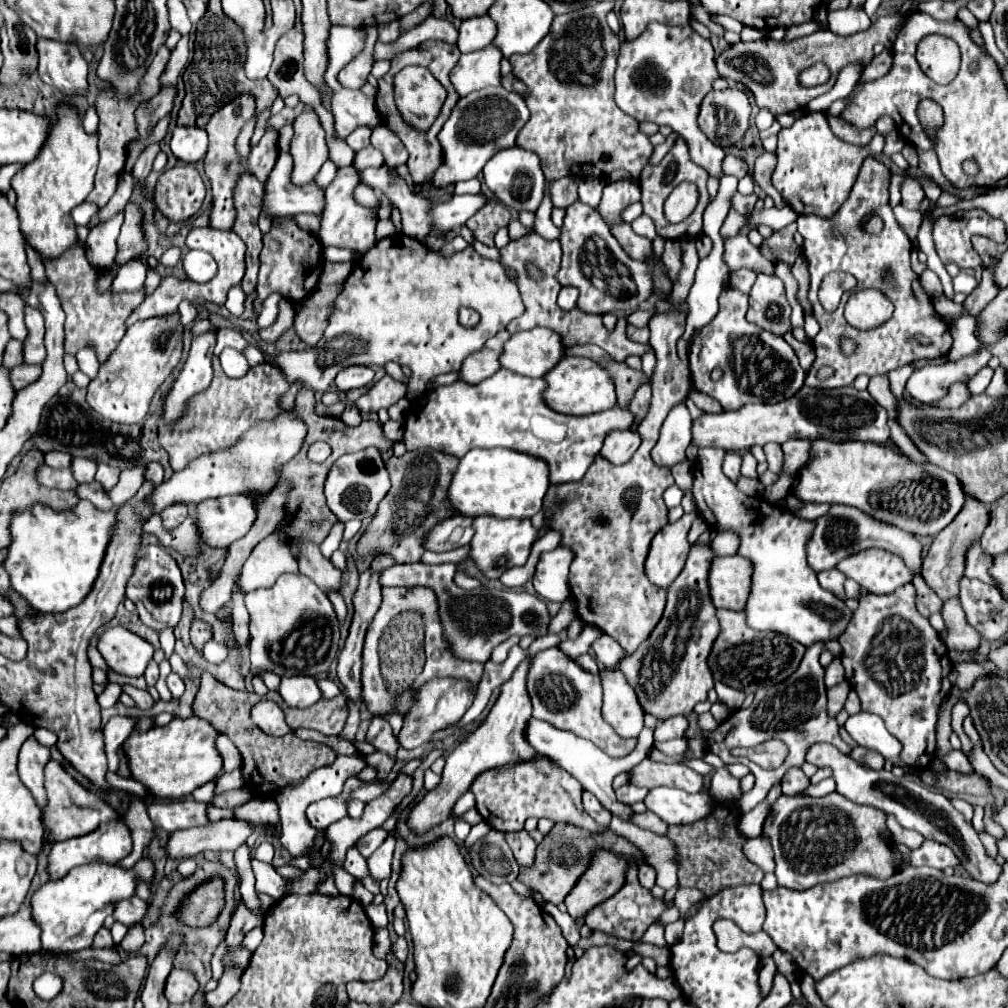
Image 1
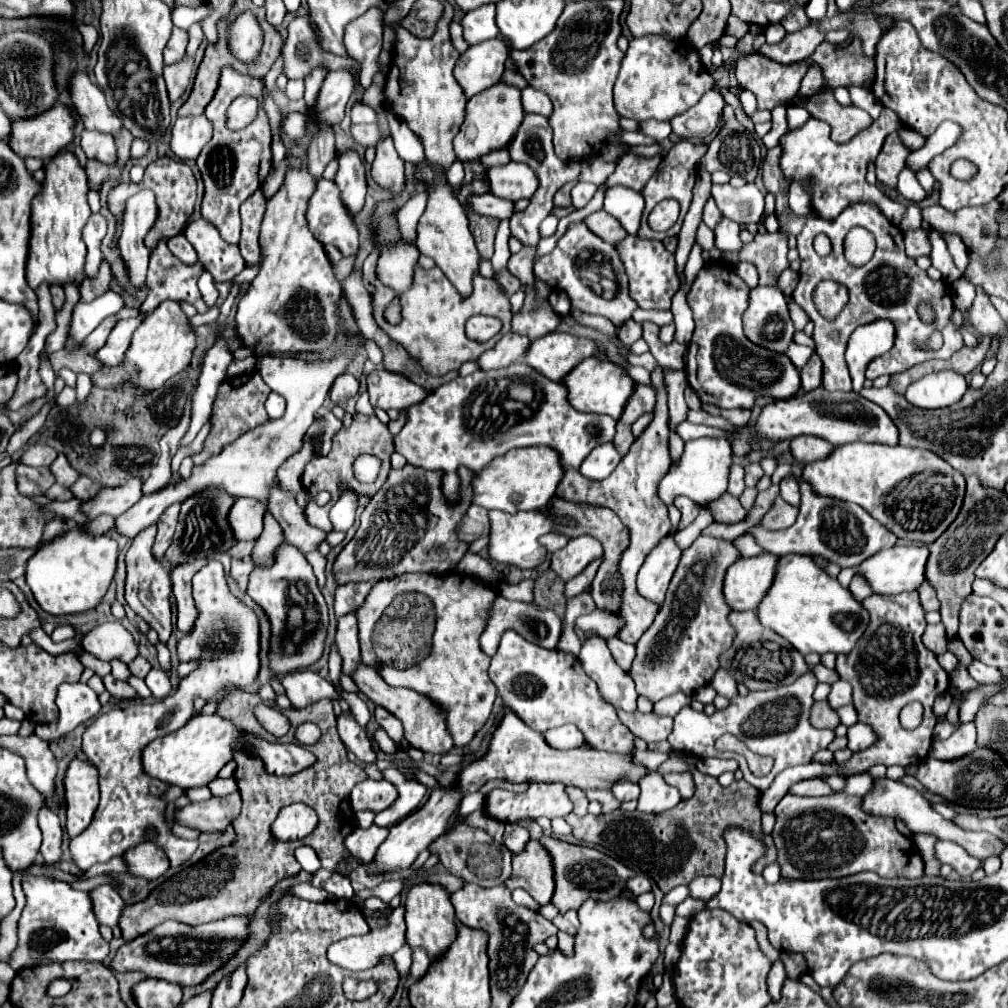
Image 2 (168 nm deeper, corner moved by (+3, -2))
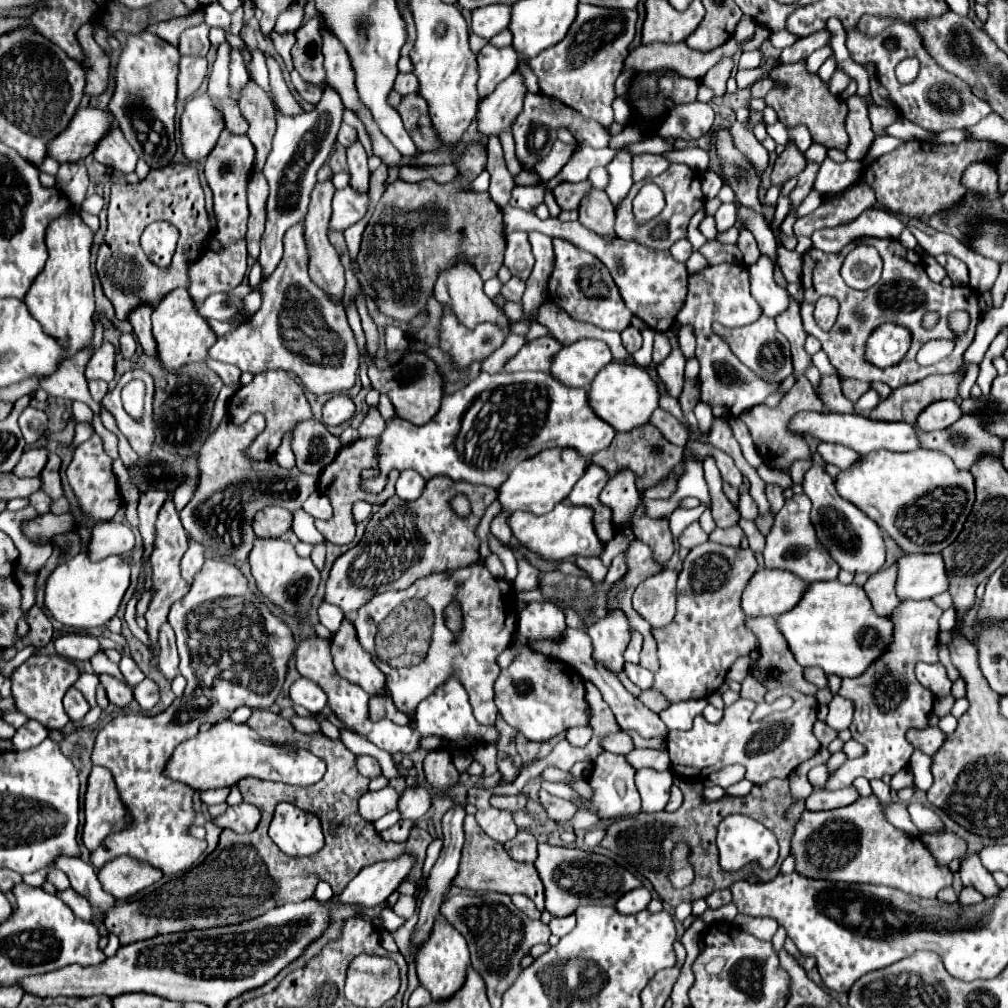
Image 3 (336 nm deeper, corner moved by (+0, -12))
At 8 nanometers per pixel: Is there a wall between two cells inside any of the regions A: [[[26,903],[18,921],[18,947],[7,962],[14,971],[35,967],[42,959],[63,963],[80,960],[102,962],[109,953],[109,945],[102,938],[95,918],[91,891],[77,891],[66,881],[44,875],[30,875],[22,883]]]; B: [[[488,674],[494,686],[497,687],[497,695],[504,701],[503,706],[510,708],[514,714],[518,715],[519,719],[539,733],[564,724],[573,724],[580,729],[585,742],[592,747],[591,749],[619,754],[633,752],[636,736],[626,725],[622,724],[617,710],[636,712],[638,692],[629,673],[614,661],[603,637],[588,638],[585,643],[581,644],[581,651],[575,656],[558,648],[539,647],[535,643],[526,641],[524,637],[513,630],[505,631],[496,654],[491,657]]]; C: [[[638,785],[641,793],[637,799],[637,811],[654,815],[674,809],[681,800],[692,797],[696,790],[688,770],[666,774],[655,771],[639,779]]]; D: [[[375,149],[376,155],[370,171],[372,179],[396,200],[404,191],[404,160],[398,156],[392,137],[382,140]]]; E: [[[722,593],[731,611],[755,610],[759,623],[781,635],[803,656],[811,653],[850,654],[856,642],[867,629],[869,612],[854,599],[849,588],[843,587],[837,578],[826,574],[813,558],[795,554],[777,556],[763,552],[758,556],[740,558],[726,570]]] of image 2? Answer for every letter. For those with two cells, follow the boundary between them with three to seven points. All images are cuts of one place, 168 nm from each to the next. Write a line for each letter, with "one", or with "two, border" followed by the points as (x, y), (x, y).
A: one
B: two, border (577, 656), (583, 670), (594, 681), (599, 695), (616, 710)
C: two, border (663, 774), (662, 777), (679, 792), (681, 799)
D: one
E: two, border (778, 556), (772, 581), (765, 590), (756, 610)

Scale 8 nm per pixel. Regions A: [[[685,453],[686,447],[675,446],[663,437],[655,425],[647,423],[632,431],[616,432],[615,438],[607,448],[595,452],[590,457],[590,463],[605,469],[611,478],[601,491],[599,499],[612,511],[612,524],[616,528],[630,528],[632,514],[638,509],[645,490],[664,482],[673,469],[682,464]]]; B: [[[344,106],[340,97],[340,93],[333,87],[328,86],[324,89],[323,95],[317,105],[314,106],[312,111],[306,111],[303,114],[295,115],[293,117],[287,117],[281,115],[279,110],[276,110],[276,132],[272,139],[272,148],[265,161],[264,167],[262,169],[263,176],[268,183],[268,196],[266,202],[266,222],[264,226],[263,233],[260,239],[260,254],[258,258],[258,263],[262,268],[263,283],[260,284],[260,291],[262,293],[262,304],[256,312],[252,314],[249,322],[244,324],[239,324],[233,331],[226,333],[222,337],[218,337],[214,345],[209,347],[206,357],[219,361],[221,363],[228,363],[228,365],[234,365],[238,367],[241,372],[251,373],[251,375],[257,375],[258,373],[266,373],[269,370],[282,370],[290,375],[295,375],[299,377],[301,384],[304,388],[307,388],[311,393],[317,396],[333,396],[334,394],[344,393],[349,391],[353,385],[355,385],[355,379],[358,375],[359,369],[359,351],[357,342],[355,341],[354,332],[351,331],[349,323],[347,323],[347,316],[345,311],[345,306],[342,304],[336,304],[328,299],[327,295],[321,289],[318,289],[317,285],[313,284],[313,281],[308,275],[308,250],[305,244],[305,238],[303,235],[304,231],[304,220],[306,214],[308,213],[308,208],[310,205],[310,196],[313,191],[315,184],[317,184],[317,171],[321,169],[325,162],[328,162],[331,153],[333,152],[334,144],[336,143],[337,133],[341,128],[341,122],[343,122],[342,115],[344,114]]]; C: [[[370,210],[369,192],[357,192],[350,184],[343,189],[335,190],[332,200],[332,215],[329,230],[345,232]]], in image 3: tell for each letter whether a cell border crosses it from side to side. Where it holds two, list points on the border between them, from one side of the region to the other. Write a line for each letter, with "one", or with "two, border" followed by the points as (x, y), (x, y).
A: two, border (611, 479), (620, 471), (627, 469), (633, 475), (635, 488), (641, 496)
B: two, border (303, 222), (295, 224), (283, 235), (281, 257), (276, 267), (263, 278)
C: one

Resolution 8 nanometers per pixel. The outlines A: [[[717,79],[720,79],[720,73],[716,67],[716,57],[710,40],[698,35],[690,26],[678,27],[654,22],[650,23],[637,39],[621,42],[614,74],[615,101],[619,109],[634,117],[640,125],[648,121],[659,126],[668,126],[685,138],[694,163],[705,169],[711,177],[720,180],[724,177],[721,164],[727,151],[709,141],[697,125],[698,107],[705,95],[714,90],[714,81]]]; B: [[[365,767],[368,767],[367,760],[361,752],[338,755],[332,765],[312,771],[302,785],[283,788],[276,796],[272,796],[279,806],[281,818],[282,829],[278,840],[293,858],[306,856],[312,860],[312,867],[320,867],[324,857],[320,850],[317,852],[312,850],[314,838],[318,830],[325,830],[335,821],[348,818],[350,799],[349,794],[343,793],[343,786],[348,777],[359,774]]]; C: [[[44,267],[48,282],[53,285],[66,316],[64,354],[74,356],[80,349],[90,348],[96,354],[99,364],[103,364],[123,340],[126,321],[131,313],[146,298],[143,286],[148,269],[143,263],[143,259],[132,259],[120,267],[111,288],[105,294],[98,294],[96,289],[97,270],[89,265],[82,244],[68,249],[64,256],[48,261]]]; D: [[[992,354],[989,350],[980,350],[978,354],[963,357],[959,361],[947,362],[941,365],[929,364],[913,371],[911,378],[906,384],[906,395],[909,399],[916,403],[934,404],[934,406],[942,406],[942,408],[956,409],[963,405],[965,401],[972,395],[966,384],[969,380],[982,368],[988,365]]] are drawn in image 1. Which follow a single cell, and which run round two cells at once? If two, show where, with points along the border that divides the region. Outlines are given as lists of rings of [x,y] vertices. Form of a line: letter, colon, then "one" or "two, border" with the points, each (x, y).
A: one
B: two, border (342, 792), (314, 800), (305, 809), (306, 819), (318, 829)
C: two, border (111, 287), (113, 293), (132, 293), (142, 288)
D: two, border (965, 384), (954, 384), (943, 398), (933, 403)

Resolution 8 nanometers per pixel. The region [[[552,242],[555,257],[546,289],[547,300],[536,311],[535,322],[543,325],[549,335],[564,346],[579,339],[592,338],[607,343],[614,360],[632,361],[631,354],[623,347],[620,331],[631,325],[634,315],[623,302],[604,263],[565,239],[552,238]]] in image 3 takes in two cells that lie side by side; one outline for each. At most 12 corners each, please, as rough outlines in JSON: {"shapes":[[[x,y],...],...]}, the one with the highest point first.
{"shapes":[[[565,239],[546,289],[579,323],[617,332],[634,315],[604,263]],[[548,299],[535,322],[564,346],[592,338],[614,360],[632,361],[620,332],[579,323]]]}

